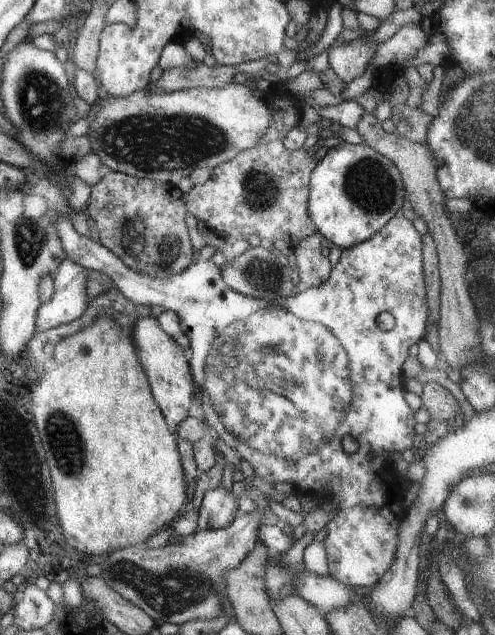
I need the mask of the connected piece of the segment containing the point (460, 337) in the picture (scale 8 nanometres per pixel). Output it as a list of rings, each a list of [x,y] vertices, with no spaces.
[[[364,111],[355,131],[365,140],[365,145],[385,156],[400,171],[405,193],[418,216],[427,224],[439,262],[438,342],[440,355],[450,369],[458,370],[479,356],[477,349],[479,319],[475,305],[469,296],[467,263],[470,256],[464,253],[463,245],[456,242],[457,228],[452,227],[444,209],[443,193],[436,178],[437,161],[431,150],[422,143],[415,143],[392,133],[385,133],[373,113]]]

